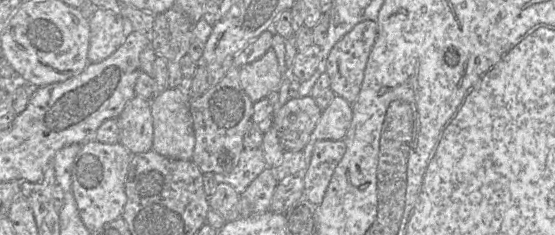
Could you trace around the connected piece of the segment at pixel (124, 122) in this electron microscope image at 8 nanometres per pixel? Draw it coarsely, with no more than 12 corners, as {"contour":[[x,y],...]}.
{"contour":[[134,96],[117,118],[119,143],[152,150],[150,100]]}

